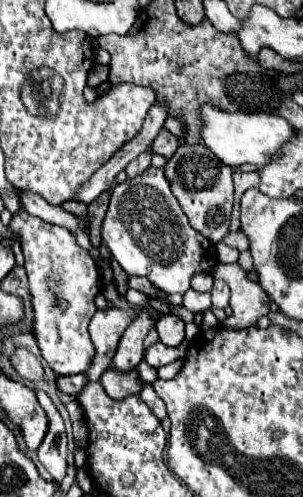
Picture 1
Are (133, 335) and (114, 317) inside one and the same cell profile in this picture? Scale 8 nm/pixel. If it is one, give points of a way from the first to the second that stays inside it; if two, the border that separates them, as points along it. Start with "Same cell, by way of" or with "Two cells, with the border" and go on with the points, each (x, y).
Two cells, with the border (111, 367), (112, 358), (116, 353), (118, 344), (120, 343), (120, 338), (122, 337), (124, 330), (126, 330), (126, 328), (134, 321), (134, 310)

